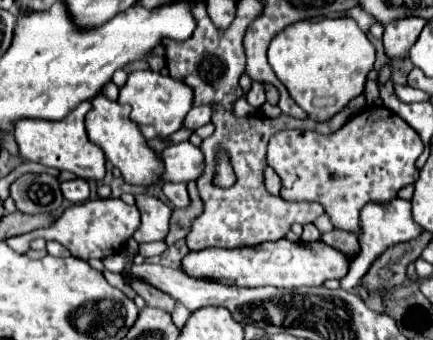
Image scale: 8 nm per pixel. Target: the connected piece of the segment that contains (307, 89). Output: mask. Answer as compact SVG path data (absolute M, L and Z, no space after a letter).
M352 18L298 22L274 36L268 46L268 62L292 100L314 122L328 122L350 100L364 92L366 76L374 68L374 46Z

